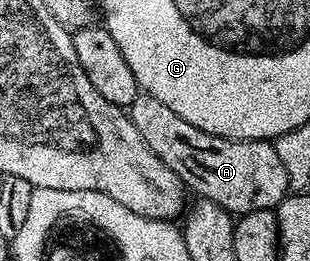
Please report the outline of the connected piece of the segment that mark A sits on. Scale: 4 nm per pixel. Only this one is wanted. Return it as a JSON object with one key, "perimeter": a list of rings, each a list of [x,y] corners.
{"perimeter":[[[143,92],[137,94],[126,113],[150,152],[166,163],[189,191],[197,190],[199,197],[209,198],[233,216],[276,210],[290,193],[286,167],[271,141],[238,140],[202,132],[202,128],[194,128],[182,116],[170,112],[162,100]]]}

